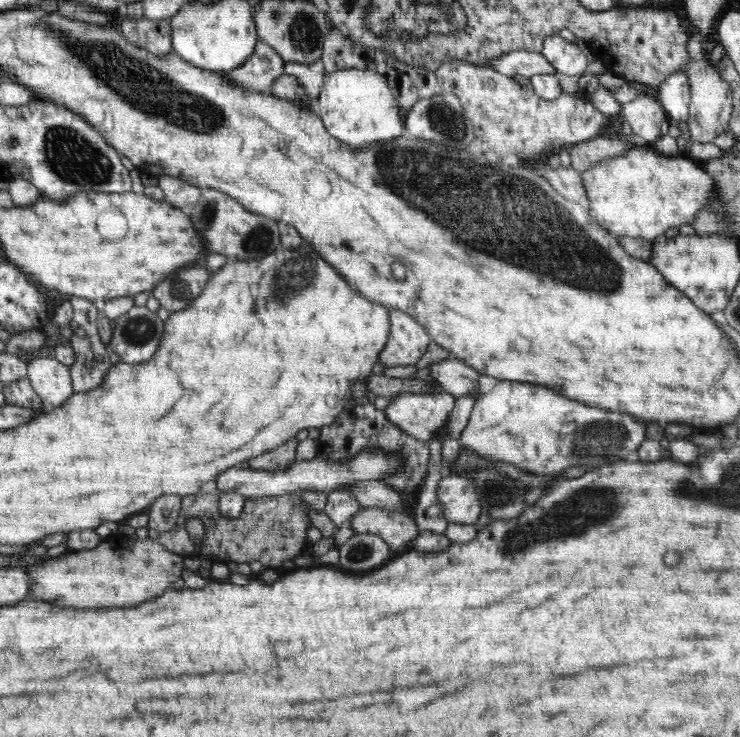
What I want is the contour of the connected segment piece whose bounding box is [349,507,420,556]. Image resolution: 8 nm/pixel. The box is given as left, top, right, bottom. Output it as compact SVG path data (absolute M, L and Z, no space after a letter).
M361 507L349 520L349 525L356 533L382 537L393 556L412 549L420 532L411 514L382 507Z

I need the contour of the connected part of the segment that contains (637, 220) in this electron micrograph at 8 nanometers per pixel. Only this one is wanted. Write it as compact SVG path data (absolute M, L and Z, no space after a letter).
M651 146L630 147L620 156L597 162L582 172L581 181L585 186L589 204L589 208L584 208L583 212L589 213L598 225L604 226L614 237L629 236L657 240L664 236L668 228L692 224L702 209L714 209L714 211L719 209L712 177L701 167L700 162L690 158L689 155L668 157Z

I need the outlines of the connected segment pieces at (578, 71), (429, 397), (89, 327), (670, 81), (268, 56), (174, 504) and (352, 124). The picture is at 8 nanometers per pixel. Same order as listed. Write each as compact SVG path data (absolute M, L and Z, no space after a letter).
M552 34L544 38L541 53L556 69L556 72L566 76L584 76L588 68L588 58L576 43Z
M438 385L434 394L403 392L390 398L385 415L411 438L426 441L445 429L455 405L455 395Z
M72 296L70 301L73 306L72 320L69 326L72 329L72 335L69 338L72 350L76 354L75 361L69 366L74 393L92 390L100 386L107 377L108 370L113 365L110 361L110 352L104 345L102 337L99 335L97 327L97 316L101 309L100 304L89 301L78 296Z
M686 67L672 74L660 86L658 101L665 110L667 120L687 122L690 106L690 83Z
M258 39L252 56L240 68L217 74L245 90L270 93L274 82L284 73L285 63L272 46Z
M174 494L163 495L154 500L146 510L148 526L160 533L175 528L182 503L183 498Z
M358 67L337 70L326 74L322 91L312 109L323 120L326 130L340 142L354 149L370 147L406 134L398 101L388 86L386 78L372 70Z

